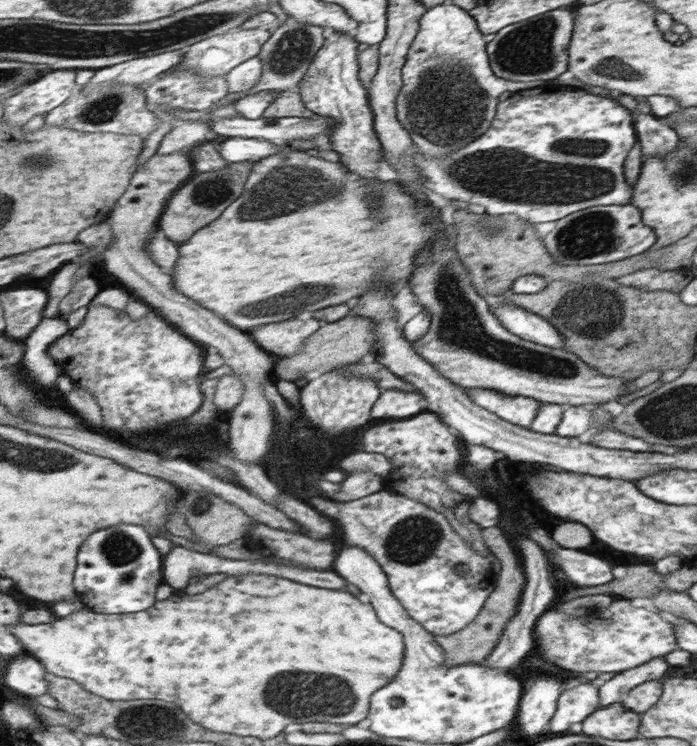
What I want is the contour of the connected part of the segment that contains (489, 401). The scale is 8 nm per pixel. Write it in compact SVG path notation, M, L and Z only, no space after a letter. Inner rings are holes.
M462 387L471 400L480 407L495 413L515 425L529 428L543 402L534 398L504 395L495 390Z

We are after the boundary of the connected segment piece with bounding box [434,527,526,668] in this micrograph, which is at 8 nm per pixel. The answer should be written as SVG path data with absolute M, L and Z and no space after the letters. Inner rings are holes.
M488 527L484 529L486 545L491 552L497 556L501 563L497 586L494 594L489 594L490 598L485 602L486 610L481 610L480 616L458 633L450 635L434 635L438 644L445 650L445 666L449 668L466 664L476 664L484 662L490 656L494 647L500 642L502 634L508 628L508 623L517 615L520 608L522 591L524 591L526 578L524 576L523 565L518 562L516 552L510 547L504 530L500 527Z

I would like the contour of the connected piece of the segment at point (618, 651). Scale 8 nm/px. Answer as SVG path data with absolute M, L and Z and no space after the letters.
M617 597L611 606L585 616L569 616L550 608L535 623L533 638L534 652L538 652L545 663L583 675L587 672L618 674L678 648L676 634L666 618L632 606L631 600Z

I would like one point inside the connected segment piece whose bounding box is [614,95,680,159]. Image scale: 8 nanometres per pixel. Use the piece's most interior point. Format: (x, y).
(656, 138)

